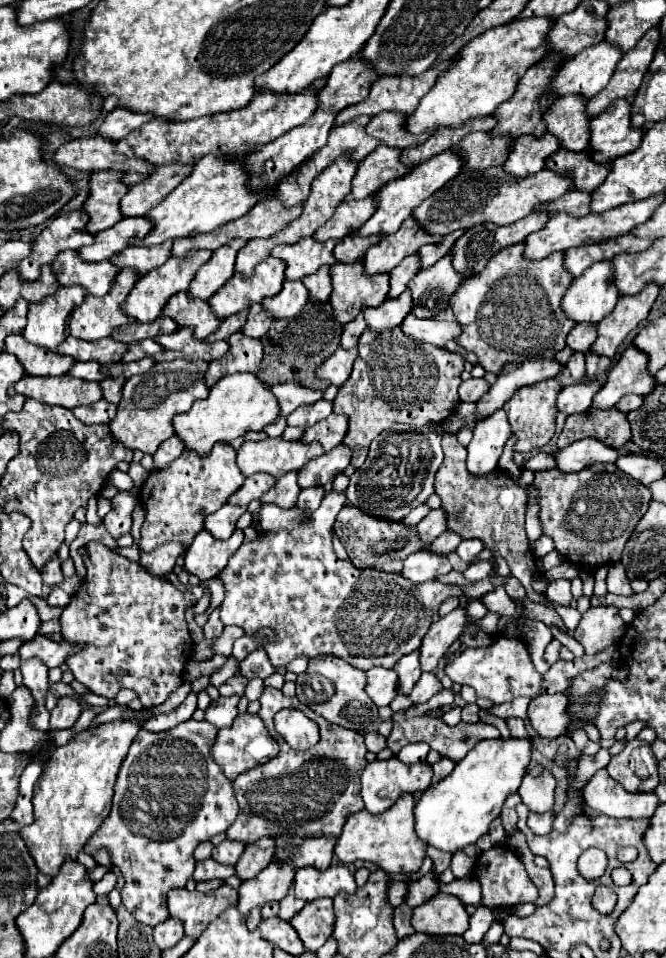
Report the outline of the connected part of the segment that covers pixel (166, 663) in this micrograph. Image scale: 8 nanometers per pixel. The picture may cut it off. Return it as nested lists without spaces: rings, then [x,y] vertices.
[[[87,542],[85,550],[87,578],[83,580],[81,588],[71,596],[71,602],[61,614],[63,638],[73,644],[83,642],[85,646],[81,646],[79,652],[69,656],[65,664],[75,674],[75,680],[85,684],[91,692],[99,696],[111,700],[121,688],[131,688],[139,694],[143,708],[163,704],[167,696],[177,686],[181,686],[183,668],[193,654],[193,640],[185,622],[185,608],[195,602],[193,594],[179,592],[167,578],[151,576],[137,562],[113,552],[101,542]]]

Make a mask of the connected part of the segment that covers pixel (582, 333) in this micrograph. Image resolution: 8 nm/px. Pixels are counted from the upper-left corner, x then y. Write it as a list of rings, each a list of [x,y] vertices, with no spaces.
[[[577,324],[567,336],[567,346],[573,352],[587,352],[589,346],[595,342],[595,338],[597,338],[595,324],[591,324],[591,332],[589,332],[589,324]]]

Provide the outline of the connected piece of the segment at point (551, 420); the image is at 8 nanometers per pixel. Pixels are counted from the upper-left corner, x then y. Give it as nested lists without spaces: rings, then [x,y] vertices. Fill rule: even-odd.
[[[549,378],[549,380],[543,380],[539,384],[531,384],[531,386],[525,386],[525,388],[517,390],[515,396],[503,406],[503,410],[507,412],[507,418],[509,418],[511,430],[519,438],[515,450],[529,452],[533,448],[541,448],[543,444],[547,444],[553,438],[553,434],[555,434],[555,414],[557,414],[555,398],[557,398],[559,390],[561,390],[559,382]]]

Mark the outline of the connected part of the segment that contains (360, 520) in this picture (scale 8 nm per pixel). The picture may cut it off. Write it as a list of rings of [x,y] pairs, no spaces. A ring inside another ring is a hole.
[[[345,506],[339,514],[337,514],[337,520],[335,520],[335,534],[339,536],[339,540],[343,542],[347,554],[349,554],[349,560],[357,566],[357,568],[377,568],[377,570],[387,570],[387,572],[401,572],[401,560],[413,552],[419,552],[419,550],[425,550],[425,546],[421,544],[415,528],[405,528],[403,524],[399,522],[387,522],[387,520],[379,520],[379,518],[373,518],[373,516],[367,516],[363,512],[359,512],[357,508],[351,508],[351,506]],[[405,538],[407,544],[403,550],[397,550],[397,552],[389,552],[389,554],[381,554],[381,556],[375,556],[371,552],[371,546],[375,546],[377,542],[395,542],[395,540],[401,540]]]

